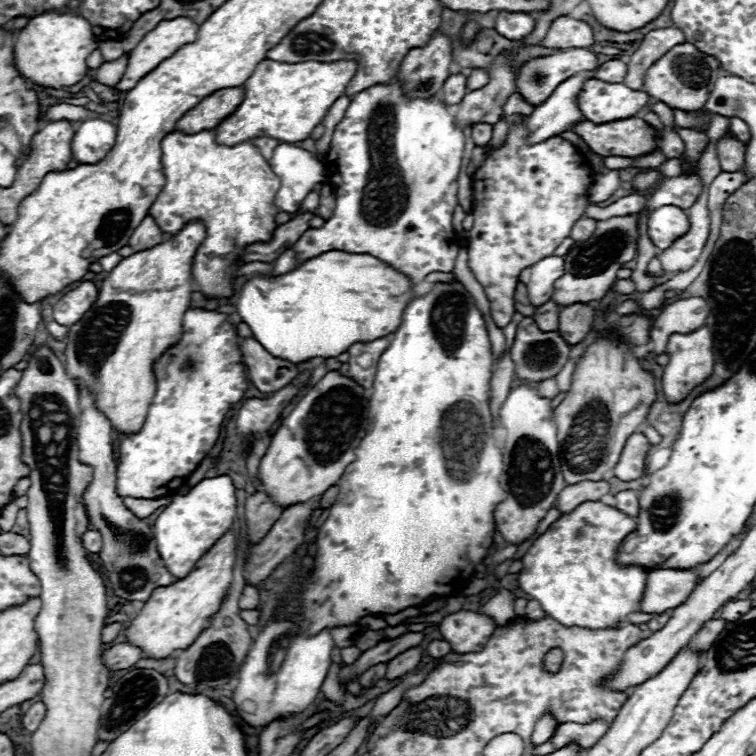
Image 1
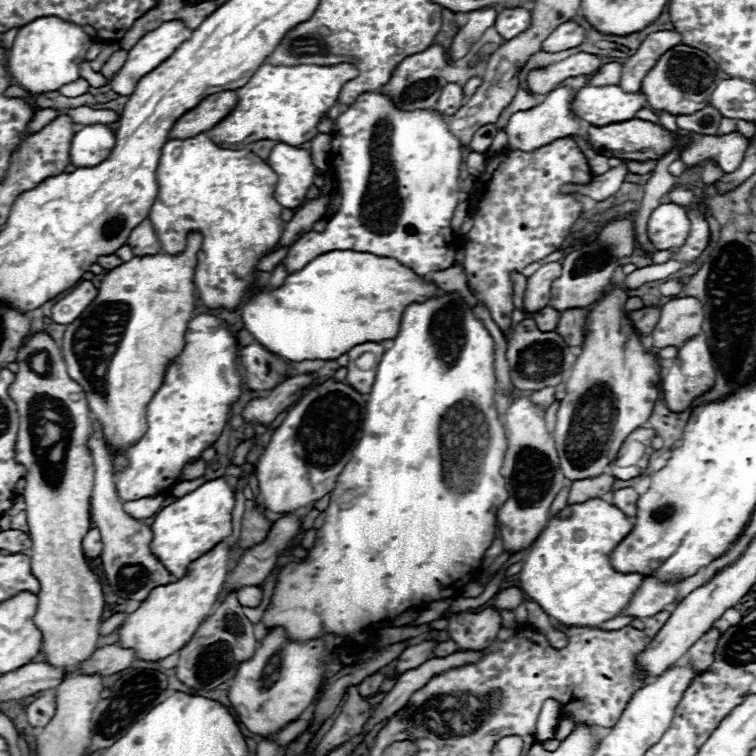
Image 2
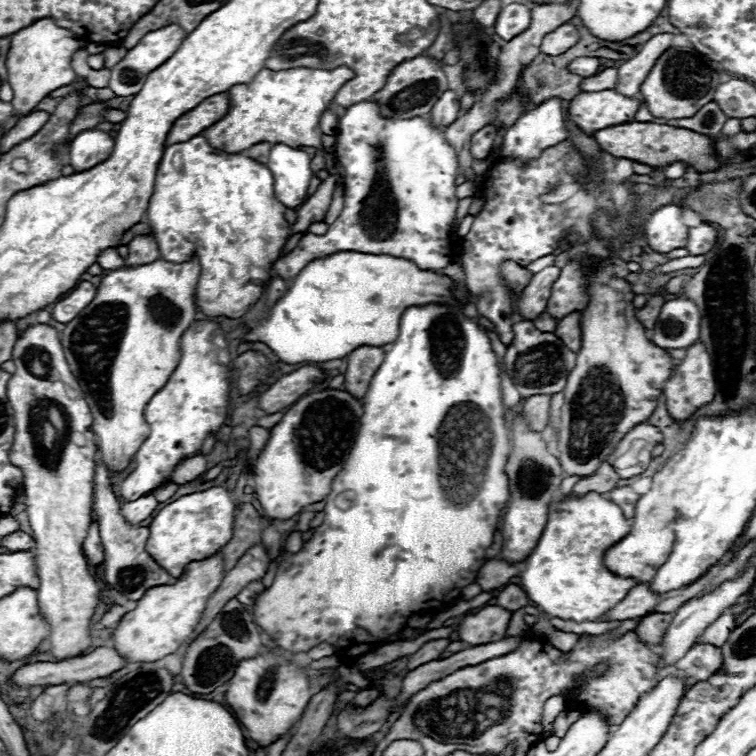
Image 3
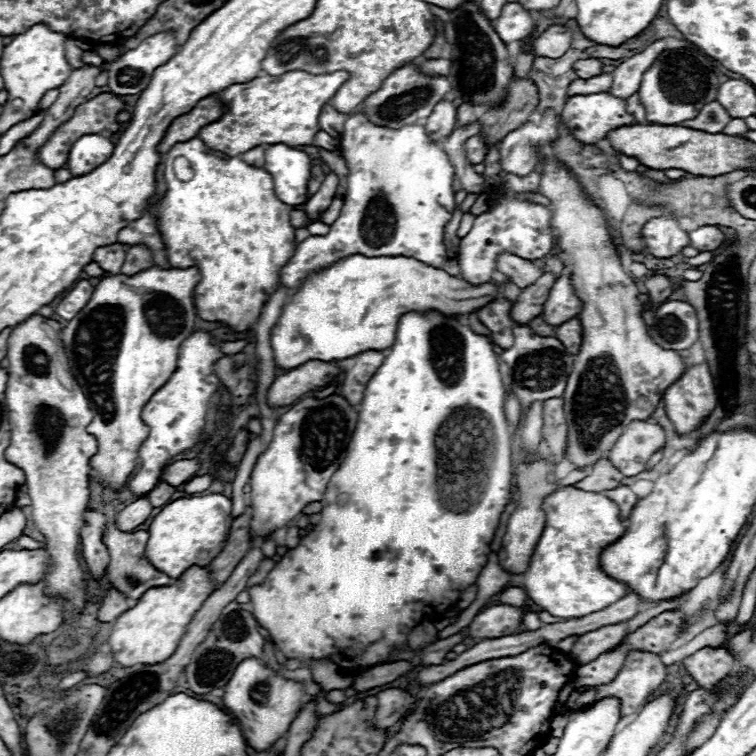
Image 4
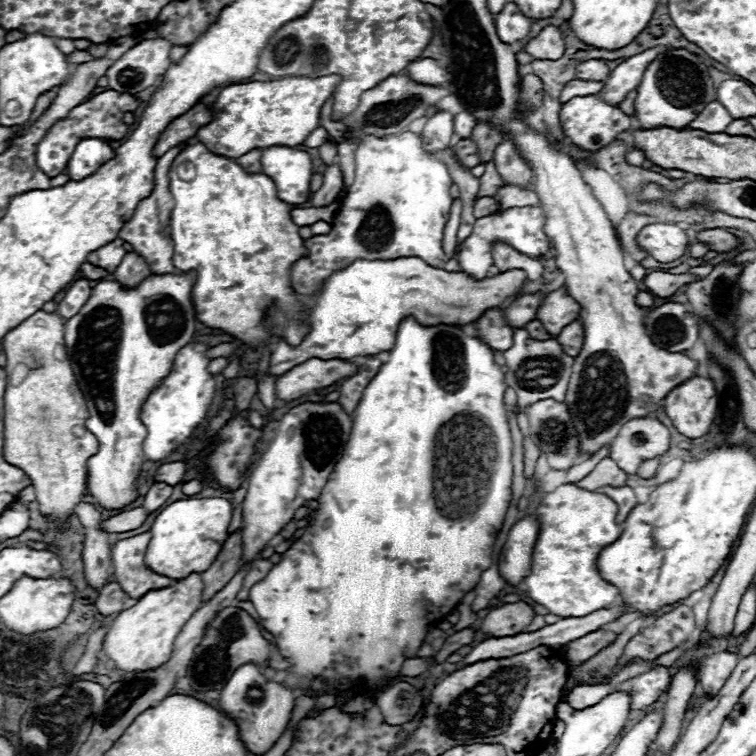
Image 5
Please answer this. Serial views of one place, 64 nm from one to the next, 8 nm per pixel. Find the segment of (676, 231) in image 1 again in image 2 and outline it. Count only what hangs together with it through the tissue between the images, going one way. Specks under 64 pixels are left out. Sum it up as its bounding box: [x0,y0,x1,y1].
[648,204,690,250]

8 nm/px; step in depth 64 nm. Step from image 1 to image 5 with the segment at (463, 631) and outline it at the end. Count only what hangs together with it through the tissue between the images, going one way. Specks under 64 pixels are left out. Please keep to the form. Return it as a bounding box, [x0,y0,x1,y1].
[478,600,536,636]

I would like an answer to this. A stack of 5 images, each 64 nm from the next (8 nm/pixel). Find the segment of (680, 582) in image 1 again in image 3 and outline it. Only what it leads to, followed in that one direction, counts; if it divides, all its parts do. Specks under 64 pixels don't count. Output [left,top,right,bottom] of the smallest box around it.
[602,586,662,622]

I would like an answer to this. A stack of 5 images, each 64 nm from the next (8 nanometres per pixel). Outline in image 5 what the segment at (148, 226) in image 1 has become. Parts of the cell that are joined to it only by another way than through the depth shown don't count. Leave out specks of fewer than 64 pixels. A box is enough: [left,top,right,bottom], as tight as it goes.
[112,252,150,288]

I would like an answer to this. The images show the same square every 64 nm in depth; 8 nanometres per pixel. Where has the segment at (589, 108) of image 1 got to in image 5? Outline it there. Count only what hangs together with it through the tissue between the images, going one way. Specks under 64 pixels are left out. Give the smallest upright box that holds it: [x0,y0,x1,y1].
[560,94,634,152]

